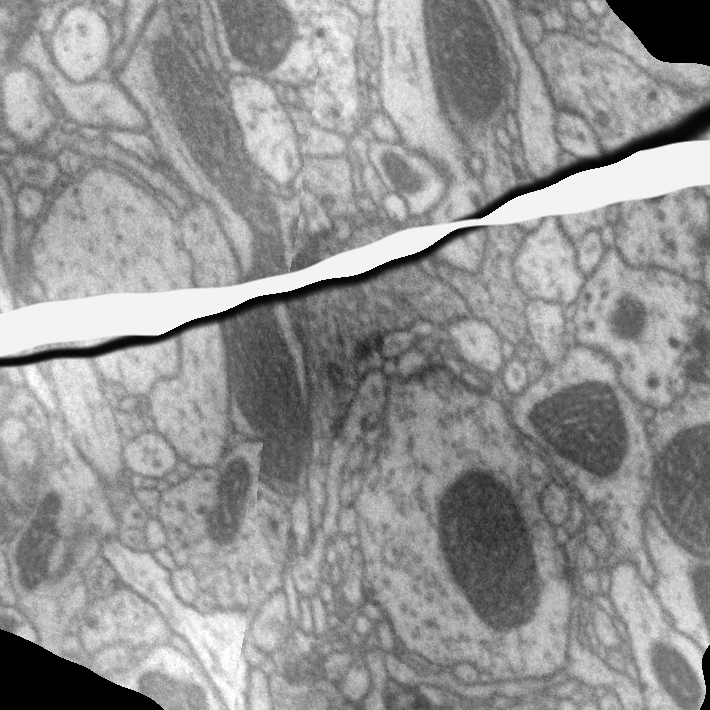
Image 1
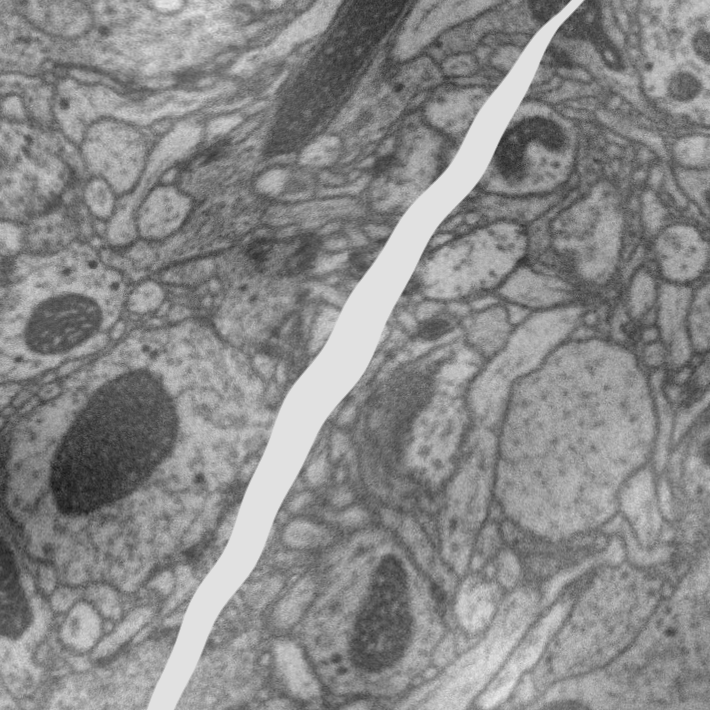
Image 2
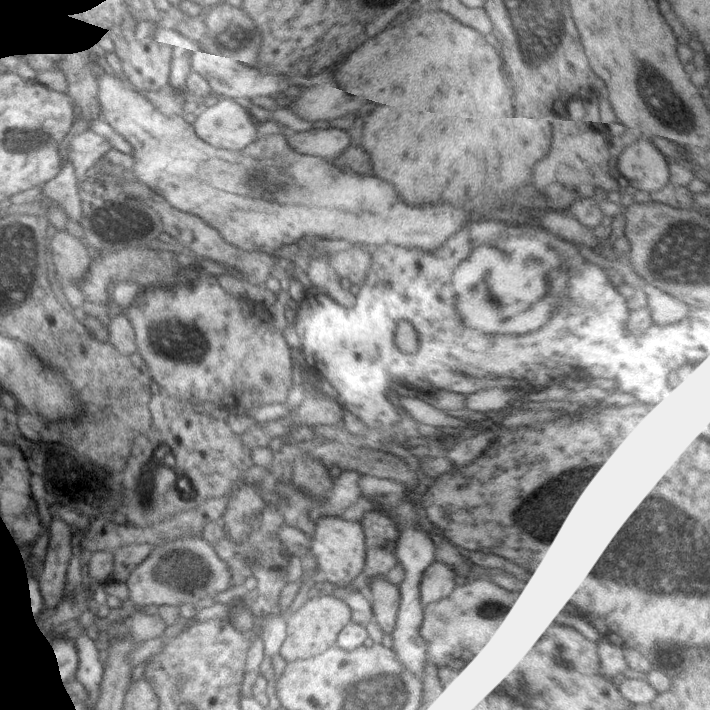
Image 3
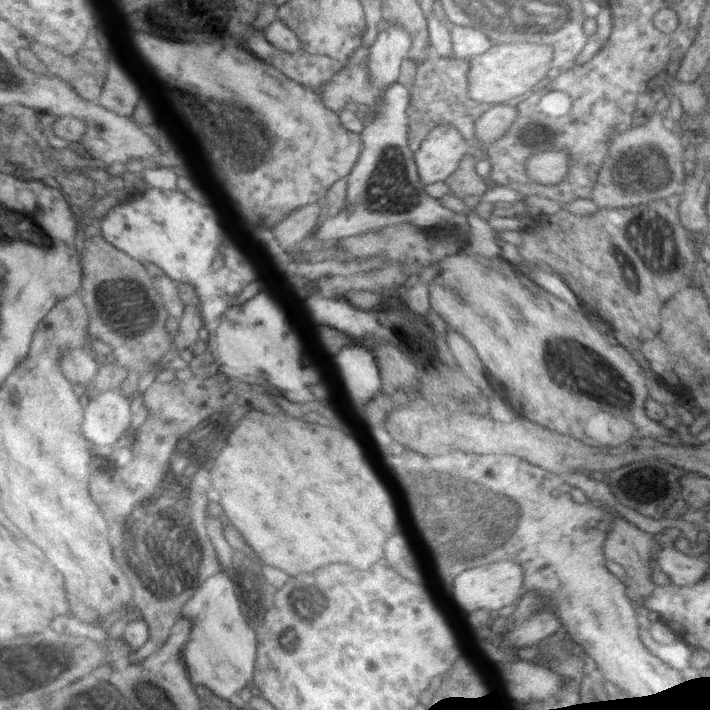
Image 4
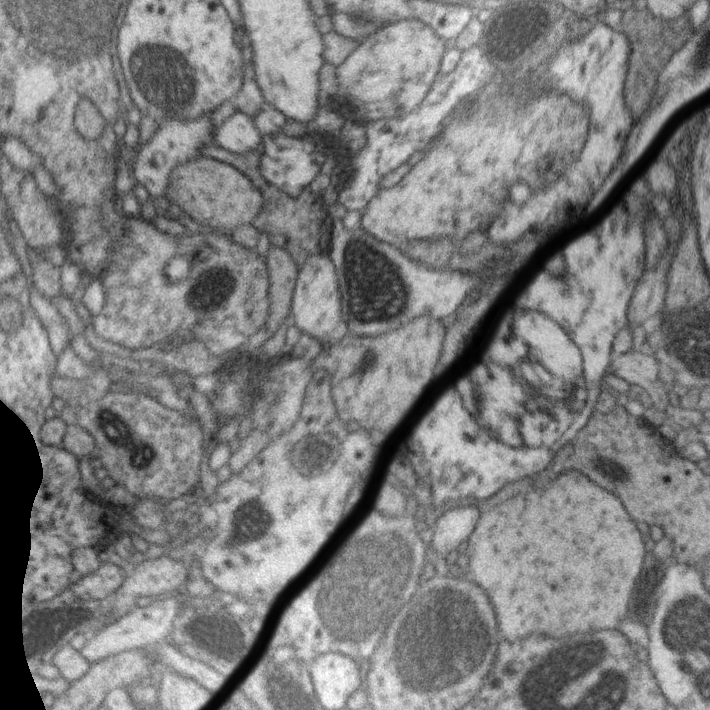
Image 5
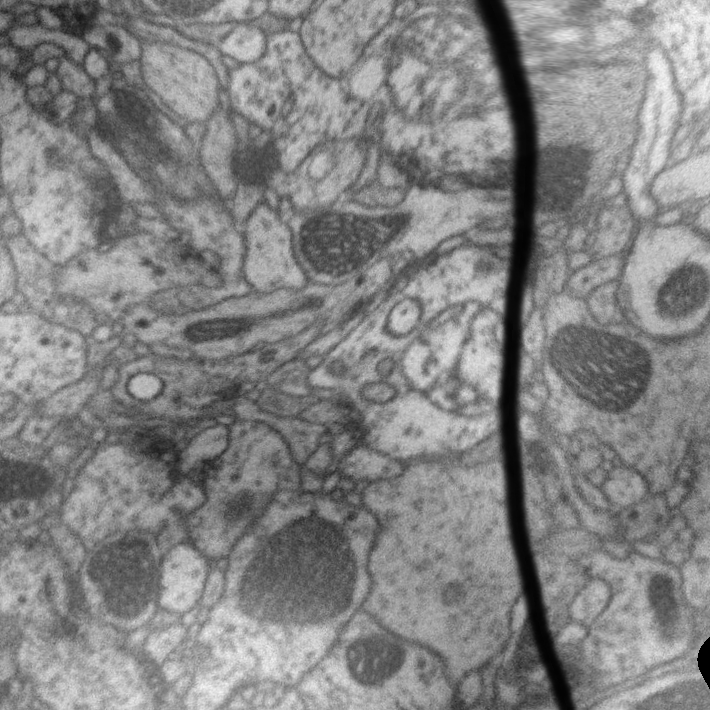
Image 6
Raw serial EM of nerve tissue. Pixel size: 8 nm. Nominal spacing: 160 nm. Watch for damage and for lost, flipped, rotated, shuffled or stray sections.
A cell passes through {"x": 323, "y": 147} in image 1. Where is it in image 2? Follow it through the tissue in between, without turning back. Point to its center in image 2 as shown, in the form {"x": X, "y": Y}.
{"x": 493, "y": 207}

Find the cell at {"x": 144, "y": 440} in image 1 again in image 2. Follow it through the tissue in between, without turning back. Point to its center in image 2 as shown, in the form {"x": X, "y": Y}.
{"x": 475, "y": 602}

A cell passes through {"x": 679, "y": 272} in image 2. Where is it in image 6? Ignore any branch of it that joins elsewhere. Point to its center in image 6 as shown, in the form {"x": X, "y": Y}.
{"x": 182, "y": 573}

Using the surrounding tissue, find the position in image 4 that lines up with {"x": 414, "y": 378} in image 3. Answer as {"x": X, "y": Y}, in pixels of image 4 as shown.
{"x": 318, "y": 307}

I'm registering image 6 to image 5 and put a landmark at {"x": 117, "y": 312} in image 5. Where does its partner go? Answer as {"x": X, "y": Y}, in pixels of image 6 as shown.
{"x": 80, "y": 149}

